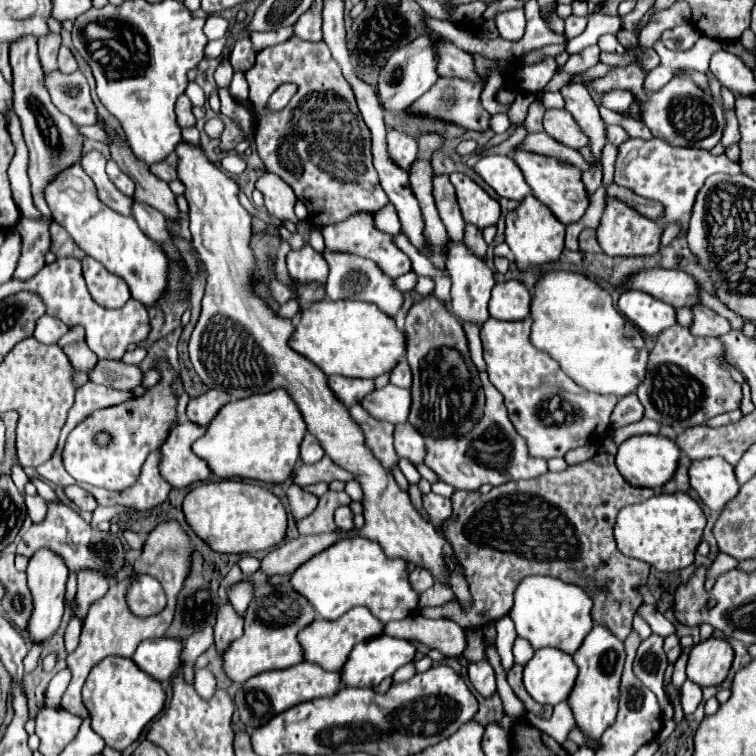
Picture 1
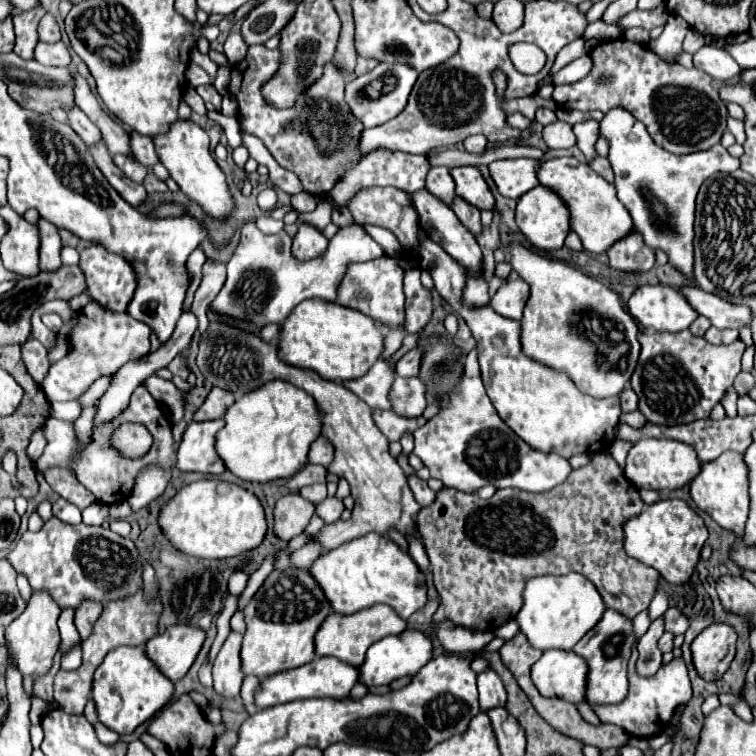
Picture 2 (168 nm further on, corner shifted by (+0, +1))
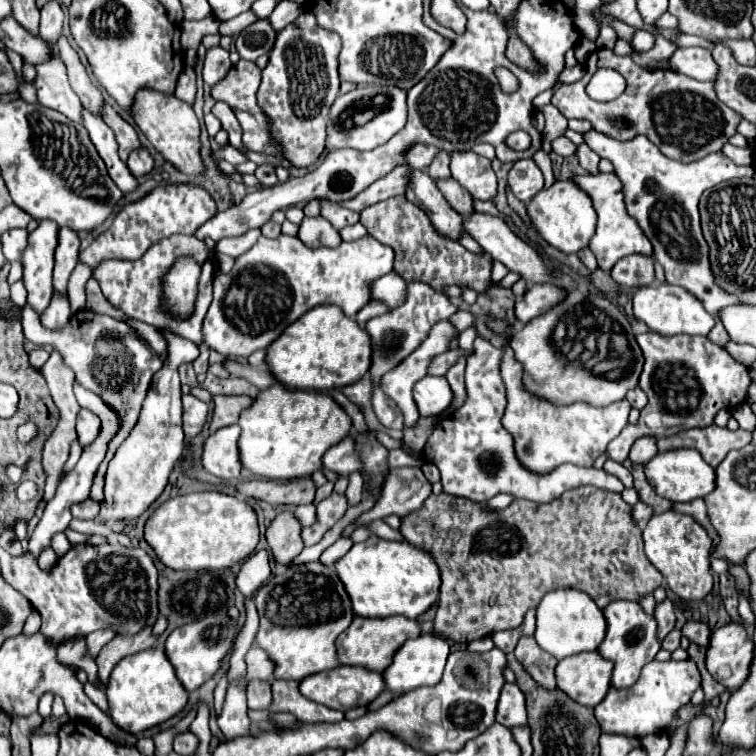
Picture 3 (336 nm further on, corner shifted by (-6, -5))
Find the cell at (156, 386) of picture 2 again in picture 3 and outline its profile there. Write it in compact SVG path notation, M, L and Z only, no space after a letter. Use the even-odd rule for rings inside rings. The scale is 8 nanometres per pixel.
M192 394L182 396L182 404L184 404L184 434L186 438L198 436L204 430L208 418L208 404L194 398Z

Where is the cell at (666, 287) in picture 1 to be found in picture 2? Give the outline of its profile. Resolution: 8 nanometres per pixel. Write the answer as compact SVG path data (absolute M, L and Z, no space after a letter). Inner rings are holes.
M682 286L682 288L678 288L678 292L680 292L684 298L688 298L688 304L690 304L698 314L706 316L716 328L740 328L742 324L750 324L750 310L748 310L746 306L730 304L730 302L722 300L720 296L716 296L716 294L704 292L704 290L698 288L698 286Z

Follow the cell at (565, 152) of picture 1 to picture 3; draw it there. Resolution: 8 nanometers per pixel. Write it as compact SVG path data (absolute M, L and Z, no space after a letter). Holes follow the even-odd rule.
M414 144L408 152L406 152L406 164L410 164L412 168L418 170L426 170L430 166L430 162L434 160L434 156L438 154L436 146L428 146L428 144Z

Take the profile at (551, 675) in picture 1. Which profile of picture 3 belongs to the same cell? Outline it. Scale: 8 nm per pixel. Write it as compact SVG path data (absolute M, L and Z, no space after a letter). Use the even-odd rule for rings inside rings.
M594 652L568 656L556 666L558 688L584 706L596 706L610 690L614 662Z

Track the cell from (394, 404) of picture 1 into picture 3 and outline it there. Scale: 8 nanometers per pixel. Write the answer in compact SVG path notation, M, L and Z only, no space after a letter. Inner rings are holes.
M428 376L414 386L414 400L420 416L438 416L452 402L452 390L446 378Z

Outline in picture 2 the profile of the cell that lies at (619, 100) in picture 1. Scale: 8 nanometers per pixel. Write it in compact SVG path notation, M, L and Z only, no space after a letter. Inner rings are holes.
M612 108L612 112L608 112L602 122L600 122L600 134L606 136L610 140L610 152L608 152L608 160L612 164L614 176L616 176L616 192L620 202L628 208L632 220L634 220L634 228L642 234L644 242L650 248L662 248L668 254L668 260L672 266L676 266L680 272L692 276L692 262L694 262L694 252L692 252L692 238L694 238L694 200L698 194L700 184L710 178L716 172L734 172L738 168L738 158L732 158L728 154L726 148L722 148L720 144L712 146L710 150L704 152L692 152L692 154L672 154L664 148L660 148L646 132L644 124L640 124L640 120L636 120L626 108Z

